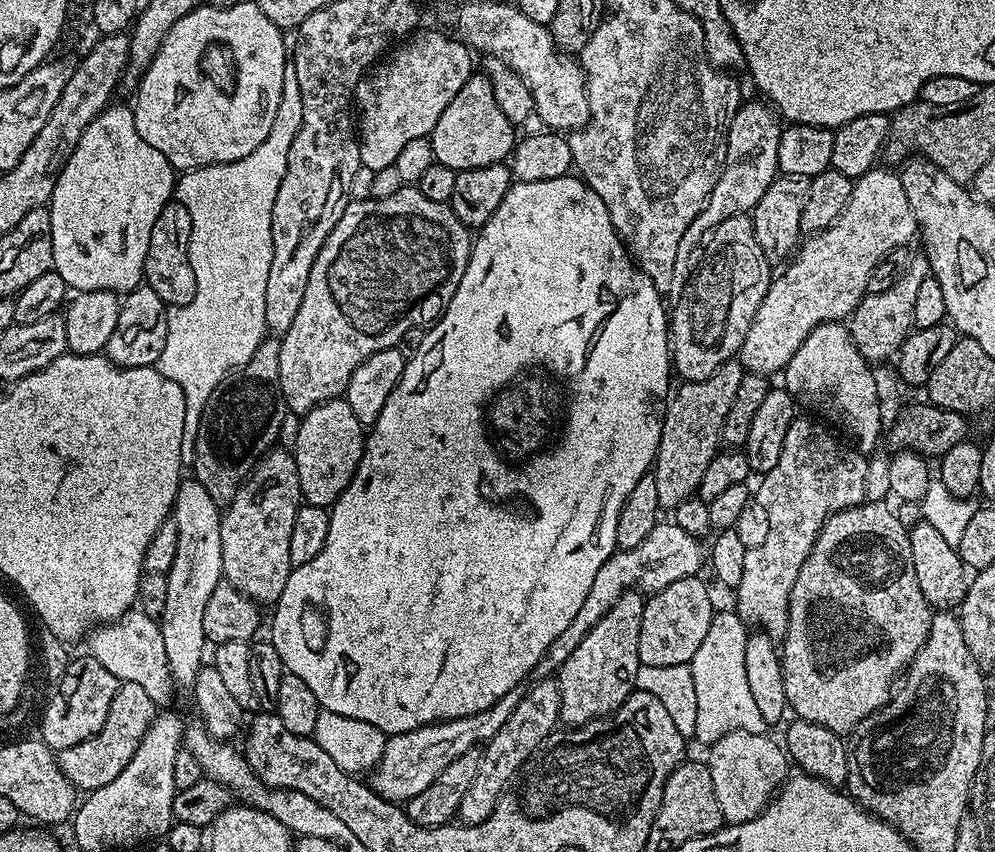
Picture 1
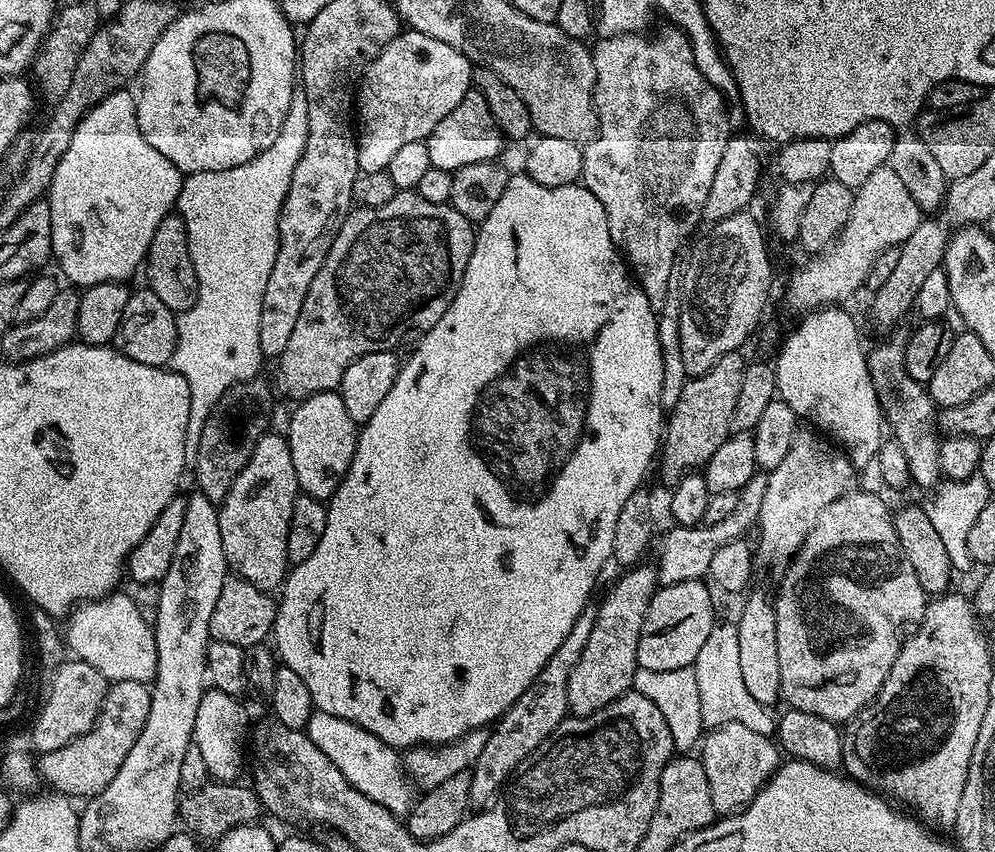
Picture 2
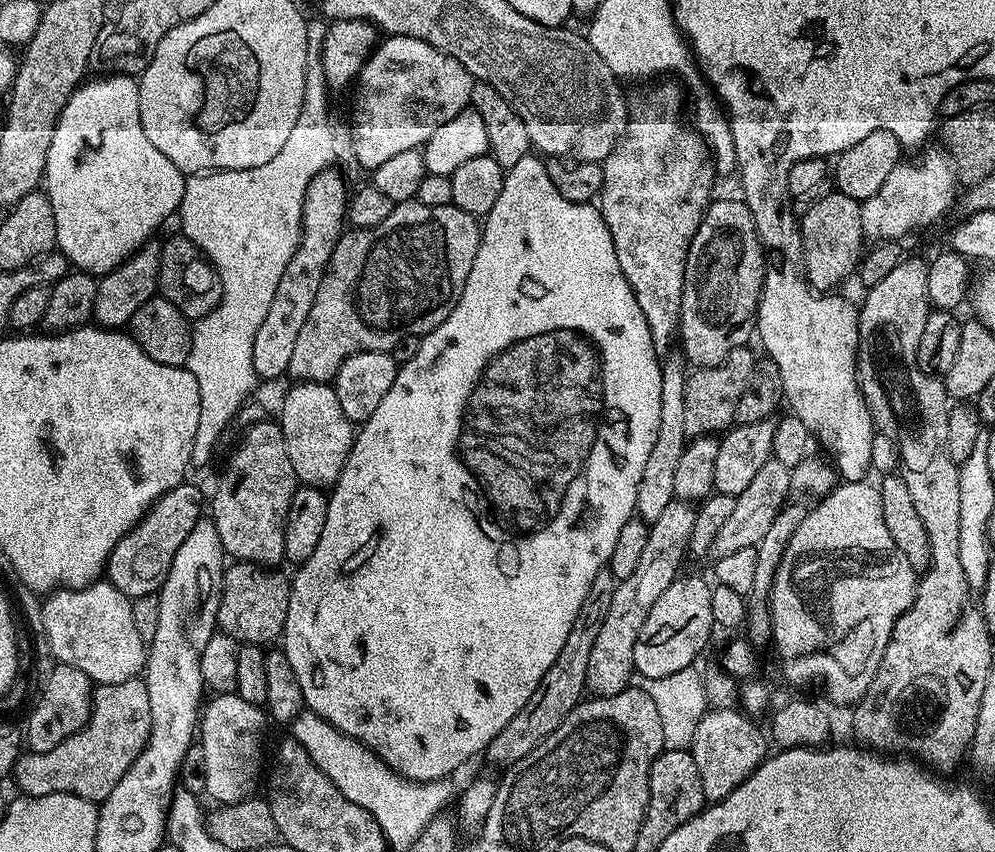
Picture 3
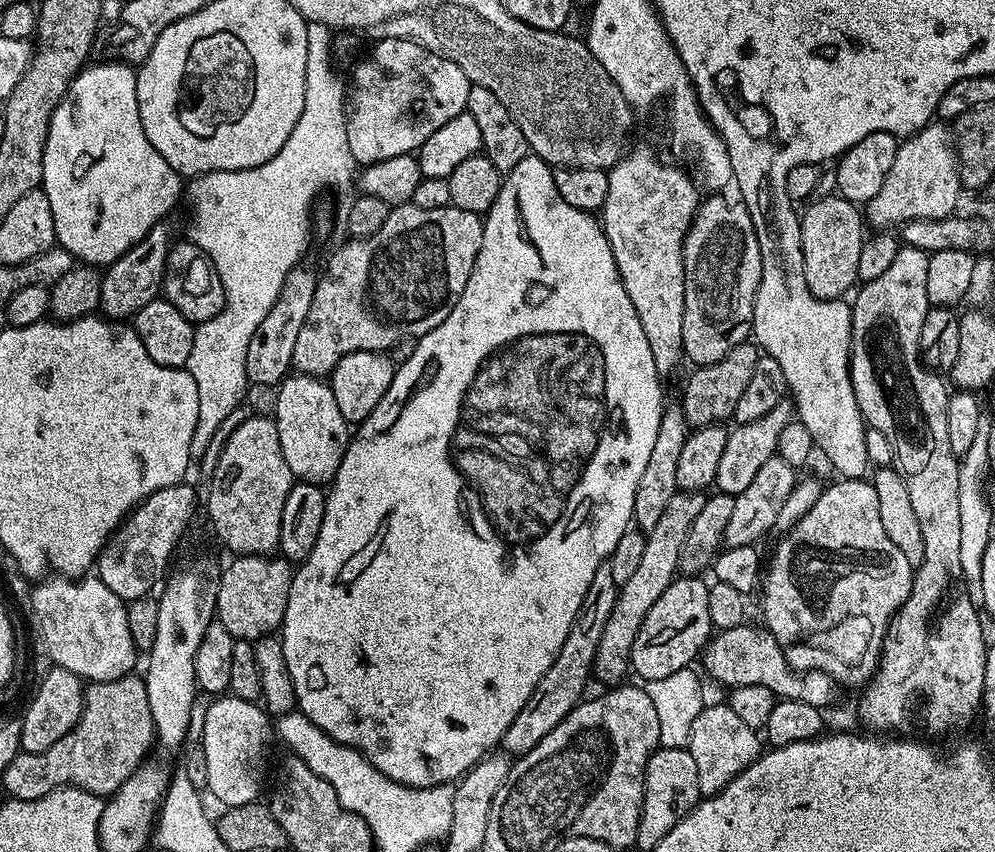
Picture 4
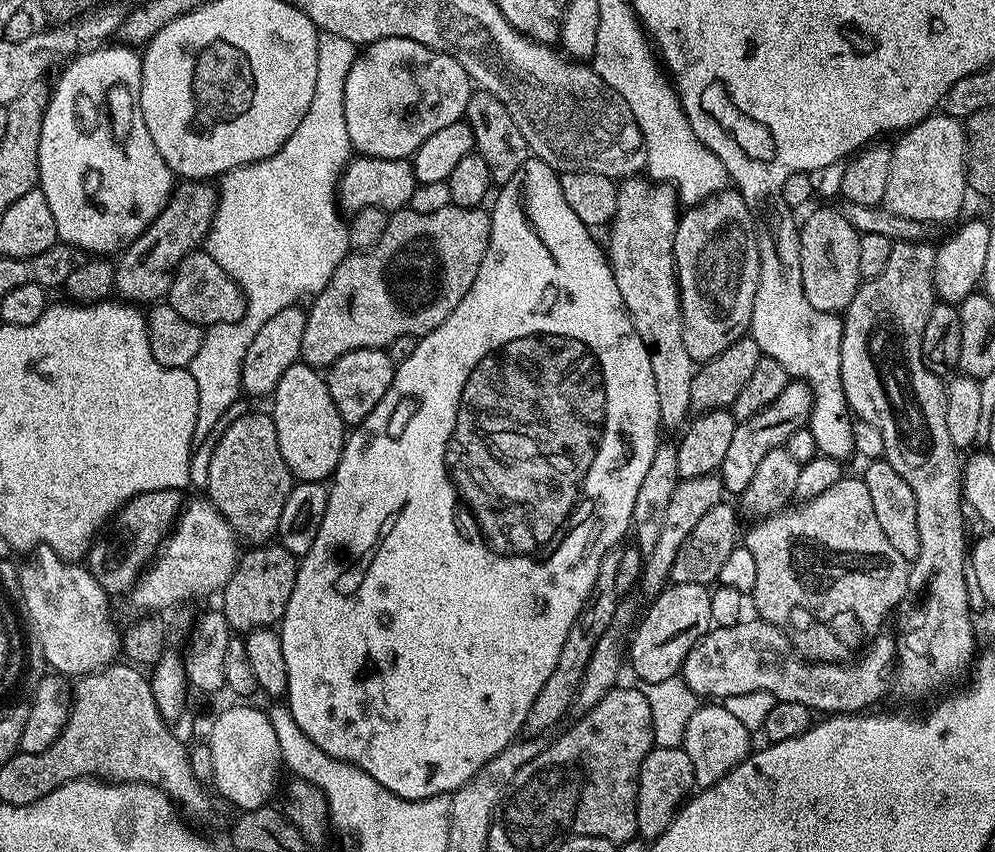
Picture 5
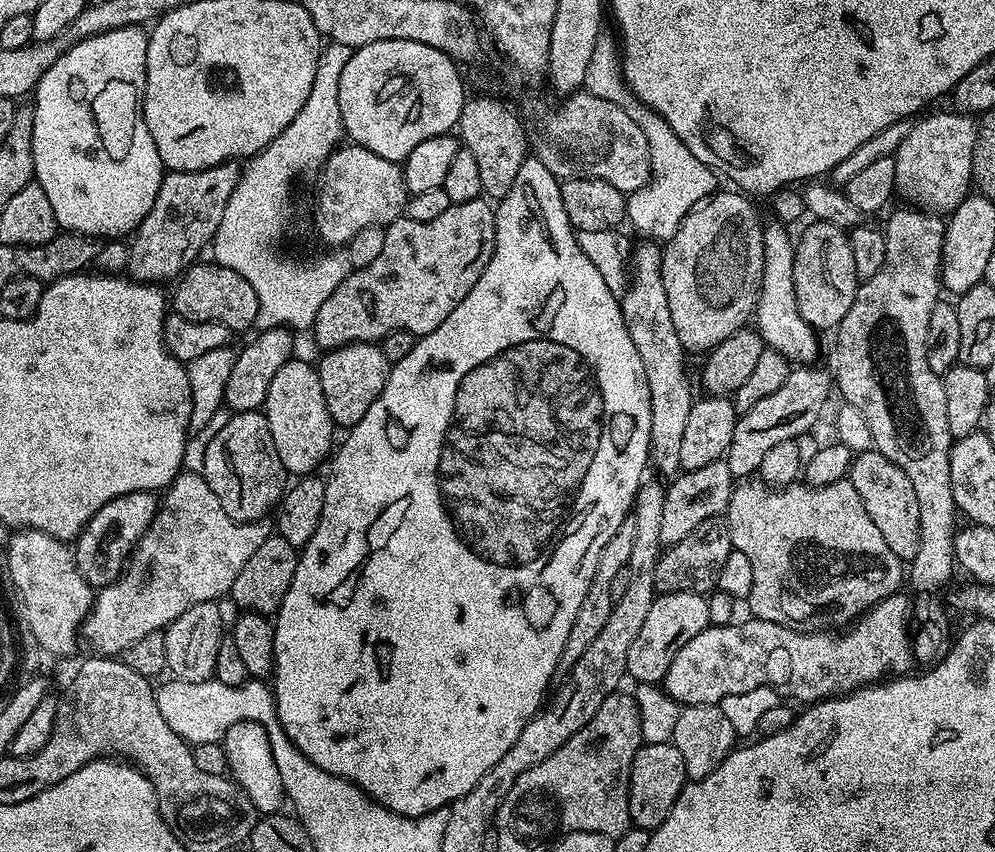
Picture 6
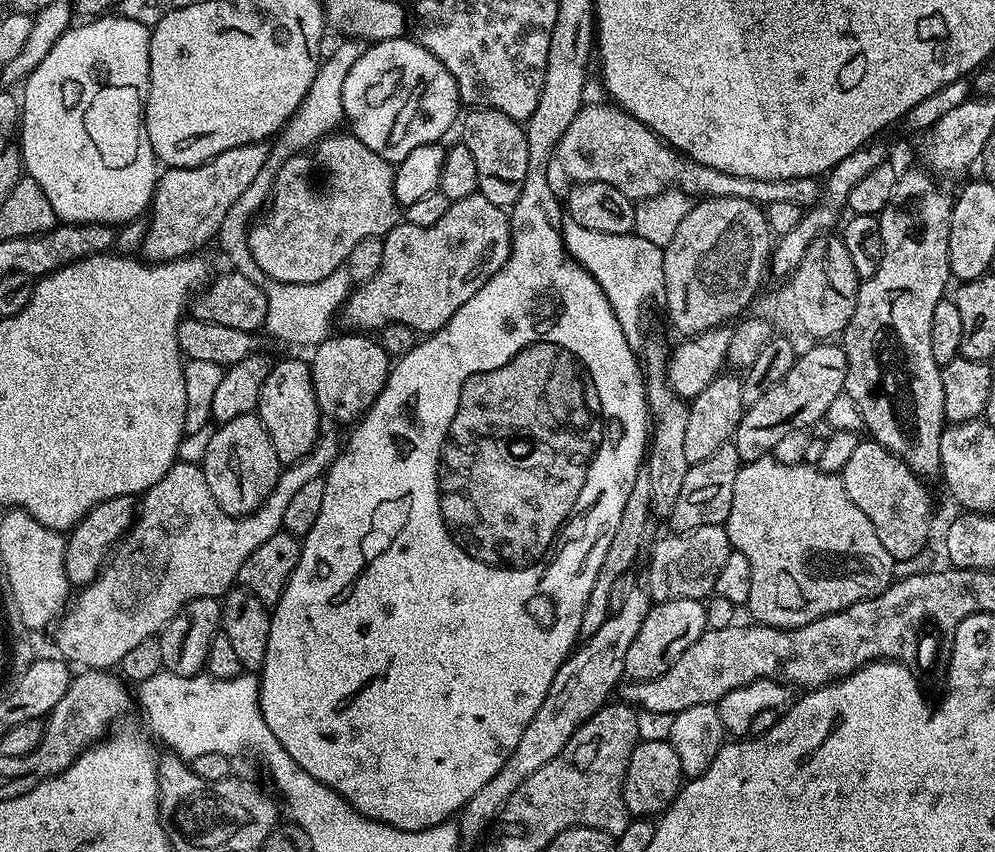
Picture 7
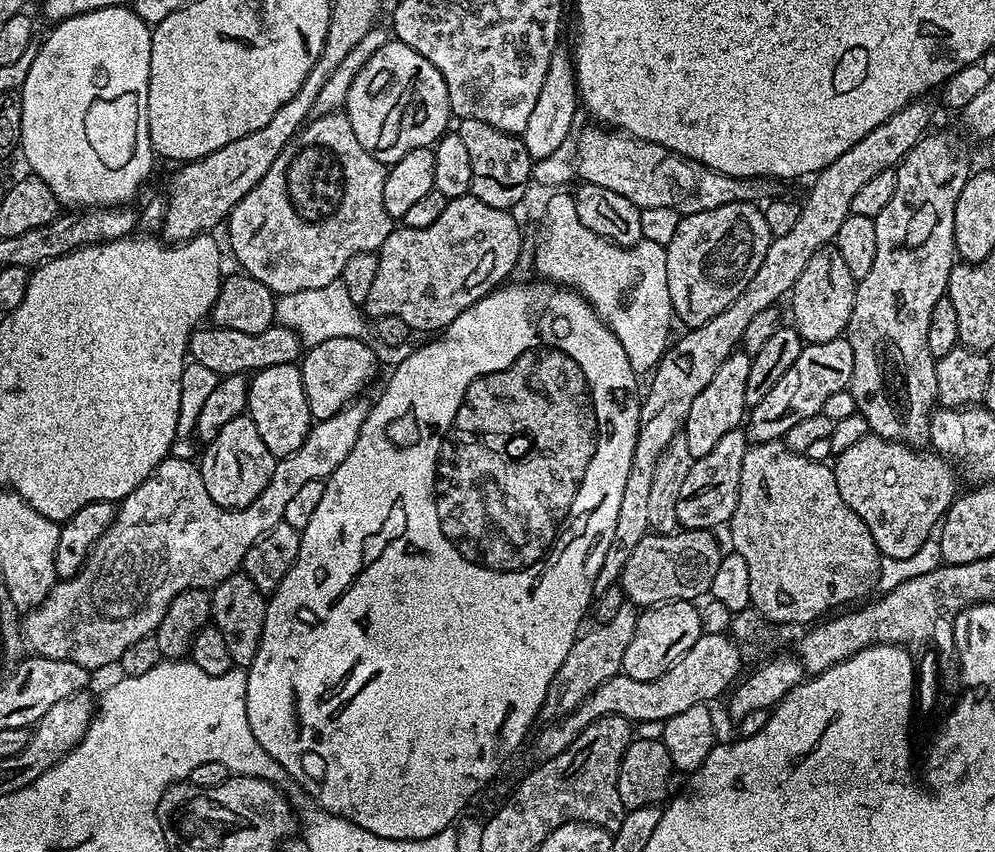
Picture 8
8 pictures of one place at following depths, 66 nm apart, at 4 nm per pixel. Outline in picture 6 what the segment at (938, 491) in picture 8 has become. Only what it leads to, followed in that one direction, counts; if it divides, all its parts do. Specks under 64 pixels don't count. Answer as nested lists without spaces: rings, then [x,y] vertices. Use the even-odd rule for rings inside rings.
[[[878,451],[861,452],[853,459],[850,479],[854,490],[862,497],[862,506],[866,506],[866,514],[878,526],[882,538],[886,538],[886,546],[894,550],[901,562],[911,562],[914,554],[918,554],[920,541],[920,519],[918,518],[918,494],[914,494],[914,486],[910,486],[910,478],[890,458]]]

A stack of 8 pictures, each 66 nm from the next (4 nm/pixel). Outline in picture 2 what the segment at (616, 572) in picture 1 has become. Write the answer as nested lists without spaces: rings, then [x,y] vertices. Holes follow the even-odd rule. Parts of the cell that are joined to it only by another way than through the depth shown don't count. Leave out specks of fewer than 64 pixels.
[[[754,474],[750,482],[740,489],[738,493],[738,506],[734,514],[722,518],[722,522],[704,524],[694,528],[672,526],[660,544],[660,564],[658,563],[658,580],[661,585],[690,582],[691,580],[704,580],[710,570],[710,562],[714,553],[726,546],[726,542],[734,542],[745,535],[748,527],[755,525],[760,519],[762,498],[766,498],[768,477],[764,474]]]

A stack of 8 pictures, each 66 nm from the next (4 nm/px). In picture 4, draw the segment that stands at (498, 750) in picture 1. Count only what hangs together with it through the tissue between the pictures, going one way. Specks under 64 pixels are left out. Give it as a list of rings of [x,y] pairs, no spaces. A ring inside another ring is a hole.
[[[604,561],[602,566],[598,566],[597,573],[590,582],[582,606],[579,607],[570,631],[566,634],[566,641],[558,652],[558,658],[554,658],[554,666],[550,666],[550,670],[542,674],[542,682],[538,682],[534,694],[530,694],[526,706],[518,710],[518,718],[510,722],[510,730],[506,730],[502,748],[509,756],[519,758],[524,753],[534,750],[534,746],[538,746],[538,742],[542,742],[542,738],[546,738],[546,734],[550,734],[554,726],[558,726],[558,722],[562,722],[566,714],[570,714],[570,710],[580,703],[585,695],[584,687],[588,684],[588,676],[590,680],[593,675],[598,643],[602,640],[606,622],[613,613],[618,592],[619,585],[611,577],[608,562]]]

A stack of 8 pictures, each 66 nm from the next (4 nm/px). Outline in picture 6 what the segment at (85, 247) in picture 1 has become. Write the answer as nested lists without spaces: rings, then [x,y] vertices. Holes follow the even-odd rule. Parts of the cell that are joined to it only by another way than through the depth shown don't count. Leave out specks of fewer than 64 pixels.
[[[137,26],[110,30],[86,38],[75,44],[70,50],[62,53],[58,62],[54,62],[54,66],[50,66],[50,70],[46,70],[46,74],[42,74],[42,78],[36,83],[34,89],[36,104],[34,103],[32,108],[32,153],[34,154],[34,170],[36,171],[34,180],[35,183],[42,186],[42,190],[46,190],[46,198],[54,210],[57,225],[65,233],[77,236],[95,236],[97,238],[127,237],[139,228],[141,222],[146,218],[146,214],[150,214],[150,206],[154,206],[154,202],[158,198],[166,169],[160,160],[158,150],[154,146],[154,138],[150,138],[150,130],[144,121],[144,105],[142,103],[148,37],[149,33],[143,27]]]

